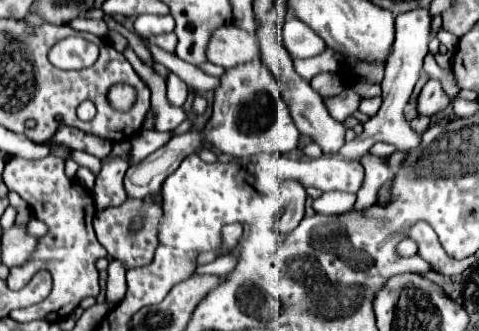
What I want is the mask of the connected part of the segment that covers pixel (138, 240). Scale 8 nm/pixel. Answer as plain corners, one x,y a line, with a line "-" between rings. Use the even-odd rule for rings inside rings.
126,199
120,207
110,207
106,211
96,213
94,217
94,231
98,241
104,245
104,249
108,251
108,255
112,255
113,259
118,259
126,263
126,270
130,267
142,267
146,263
150,263
150,259
154,257
154,251
158,247
157,229
162,217
159,204
153,204
149,200
-
134,215
142,215
144,217
144,227
142,231
138,231
138,235
130,235
130,219

